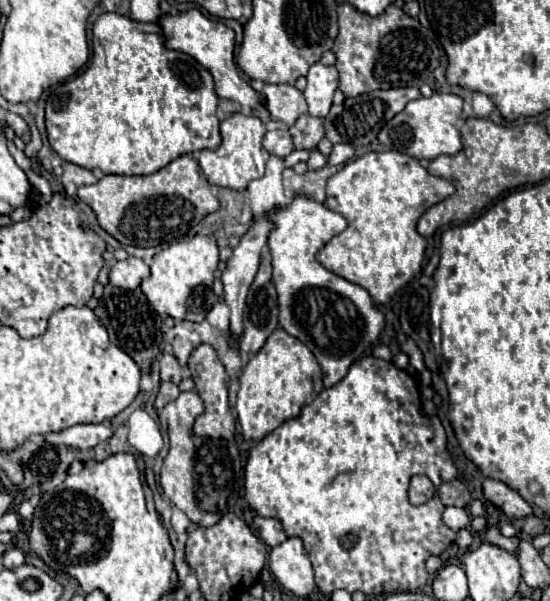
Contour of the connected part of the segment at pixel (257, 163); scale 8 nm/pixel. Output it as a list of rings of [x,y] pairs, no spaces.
[[[236,112],[230,118],[226,118],[220,126],[222,132],[222,144],[218,150],[202,150],[198,154],[198,164],[210,182],[211,189],[214,188],[216,197],[220,188],[234,188],[236,192],[244,192],[248,188],[248,182],[254,178],[260,178],[266,172],[266,160],[274,156],[264,150],[262,138],[266,134],[266,126],[258,116]]]

